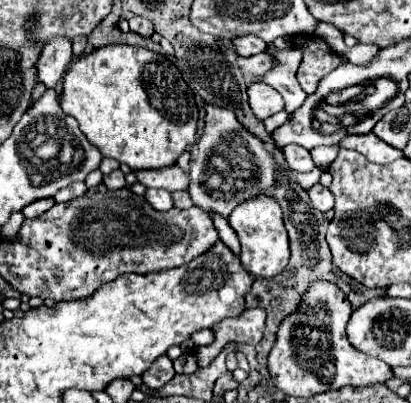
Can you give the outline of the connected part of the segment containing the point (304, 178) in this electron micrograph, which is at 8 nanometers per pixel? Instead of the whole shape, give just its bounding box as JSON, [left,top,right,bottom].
[290,167,322,189]

